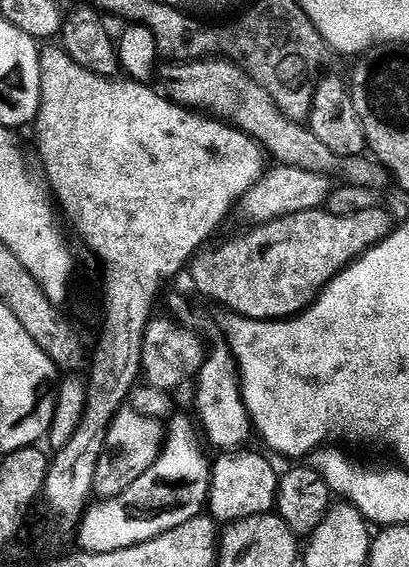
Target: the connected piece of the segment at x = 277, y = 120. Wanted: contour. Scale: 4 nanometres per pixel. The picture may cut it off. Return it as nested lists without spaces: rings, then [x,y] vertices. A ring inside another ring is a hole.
[[[195,60],[192,62],[180,62],[177,64],[166,64],[162,70],[162,86],[167,98],[171,102],[176,102],[180,106],[185,106],[195,112],[209,112],[215,119],[227,124],[233,124],[237,129],[243,130],[249,138],[253,138],[267,155],[274,157],[275,163],[292,168],[304,168],[304,172],[316,172],[333,176],[339,174],[351,186],[368,188],[375,192],[381,192],[386,185],[392,182],[389,170],[381,162],[370,156],[360,158],[341,158],[338,154],[328,148],[328,144],[323,144],[310,130],[309,125],[294,122],[282,113],[277,102],[271,98],[270,93],[261,81],[255,80],[241,66],[225,60]]]

